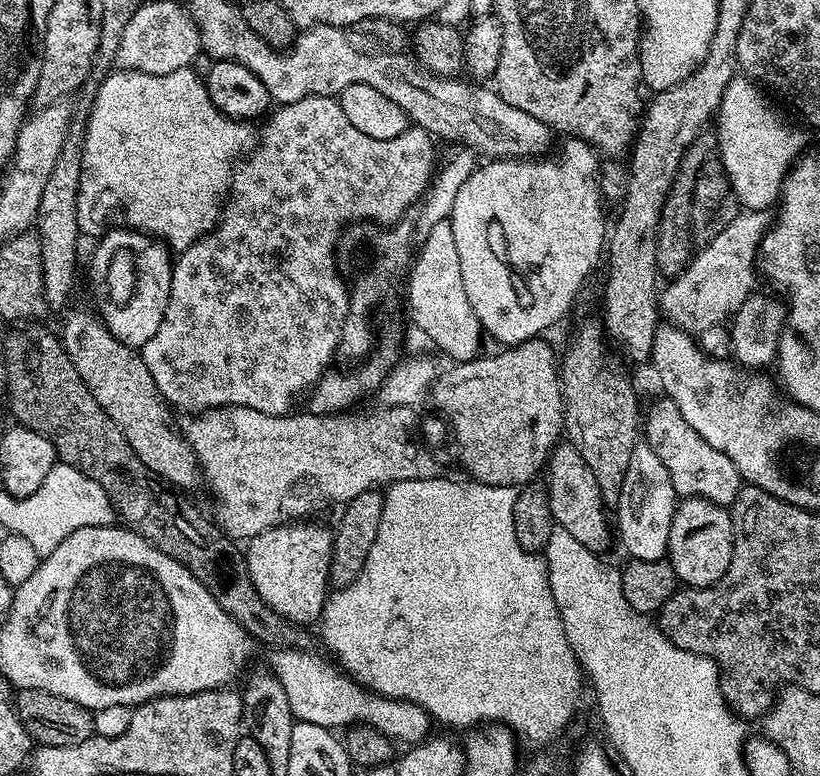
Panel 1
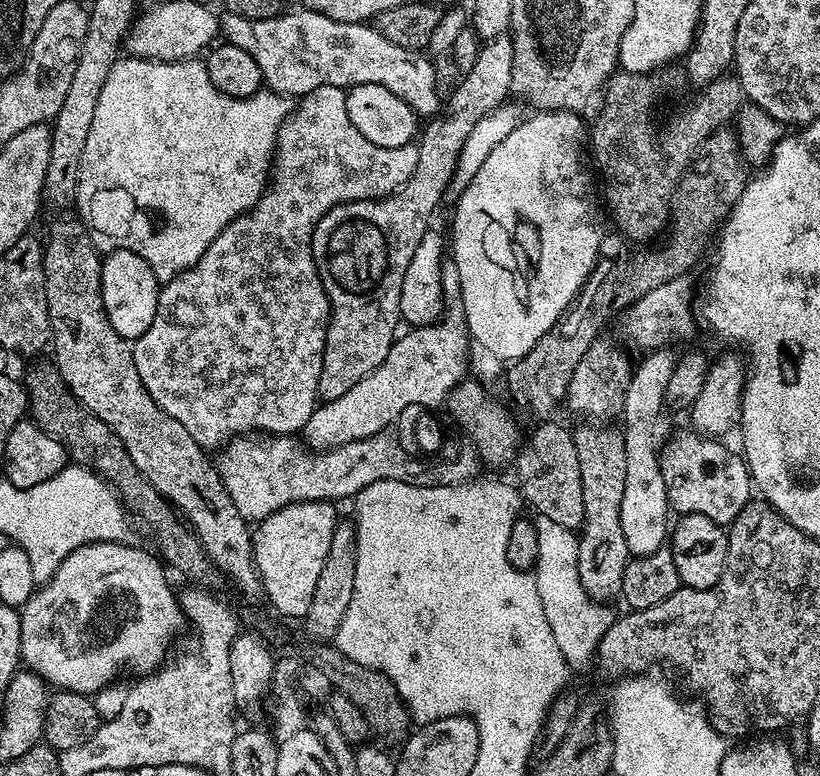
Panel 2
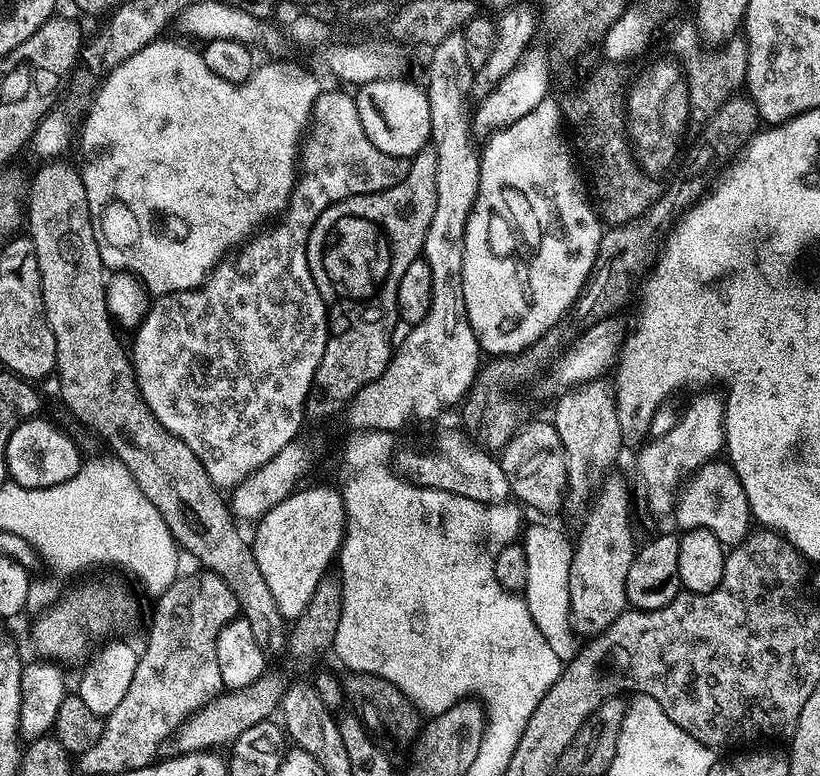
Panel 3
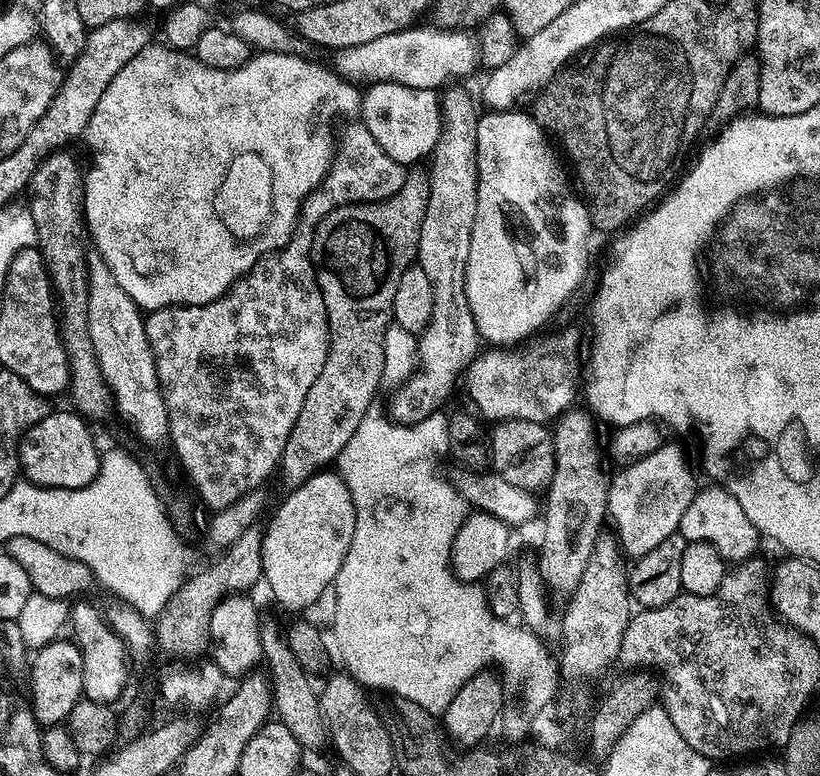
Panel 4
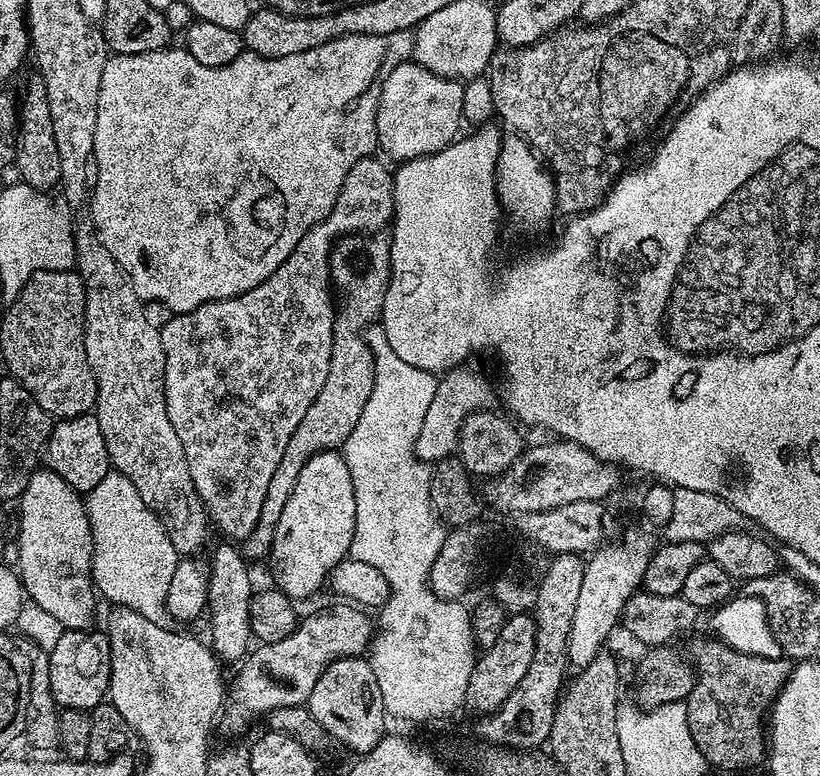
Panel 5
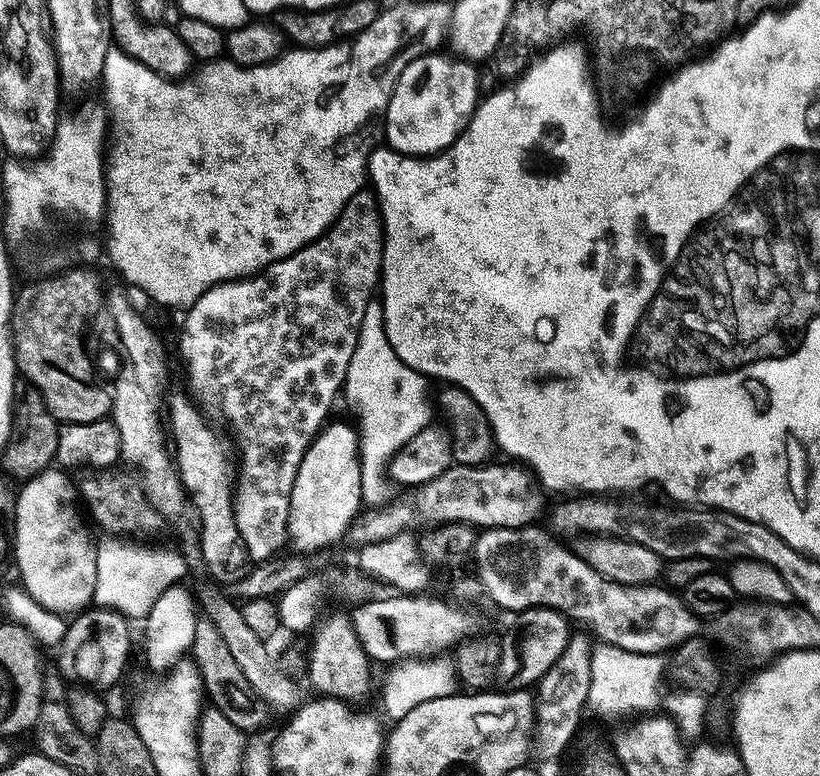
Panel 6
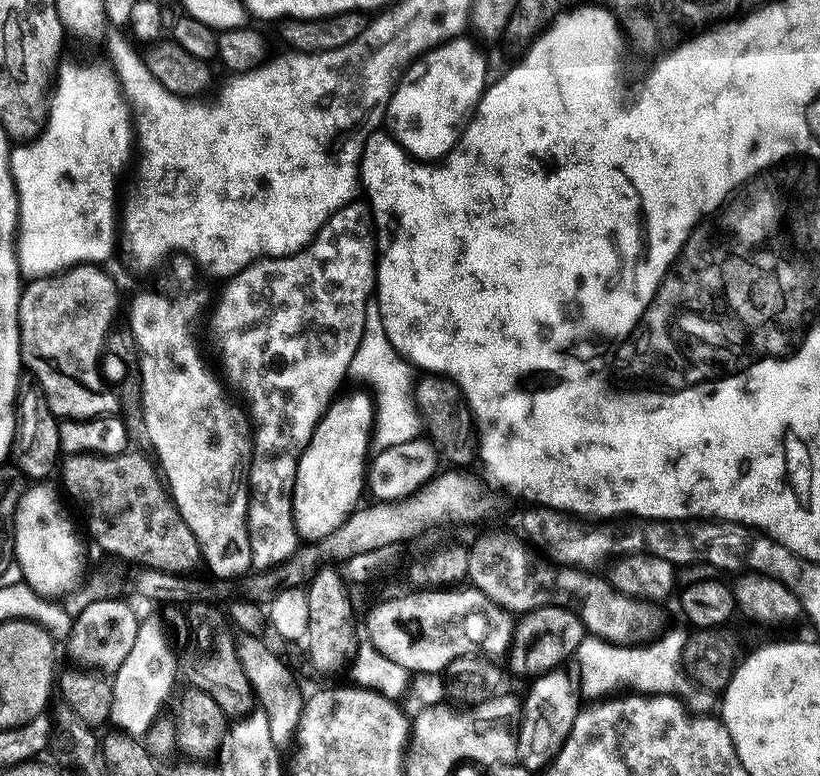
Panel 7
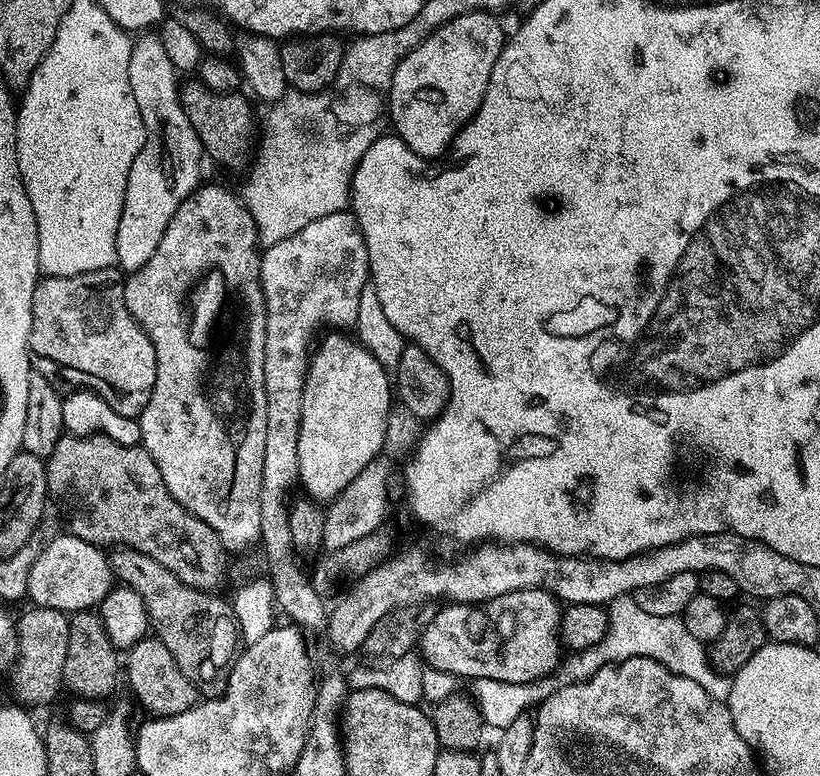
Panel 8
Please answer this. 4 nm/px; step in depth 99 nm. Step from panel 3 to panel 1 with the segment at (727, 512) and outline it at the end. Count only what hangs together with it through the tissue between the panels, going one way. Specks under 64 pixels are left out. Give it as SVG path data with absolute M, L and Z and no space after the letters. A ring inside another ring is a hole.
M660 398L649 412L647 409L642 420L642 436L654 454L658 454L662 466L666 466L666 474L670 474L672 490L677 497L701 496L715 504L732 505L742 486L734 462L730 462L722 450L714 450L714 446L710 446L710 442L706 442L706 438L682 418L672 400Z

